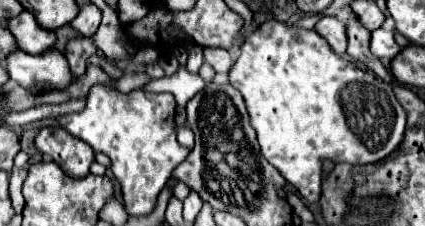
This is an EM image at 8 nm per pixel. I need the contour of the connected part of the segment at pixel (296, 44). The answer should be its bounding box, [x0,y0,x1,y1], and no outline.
[229,18,407,202]

